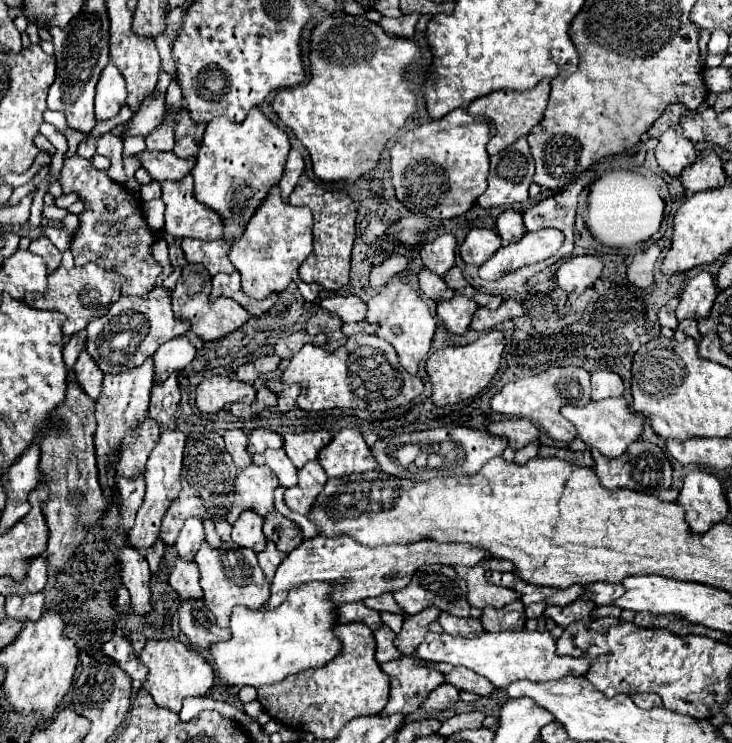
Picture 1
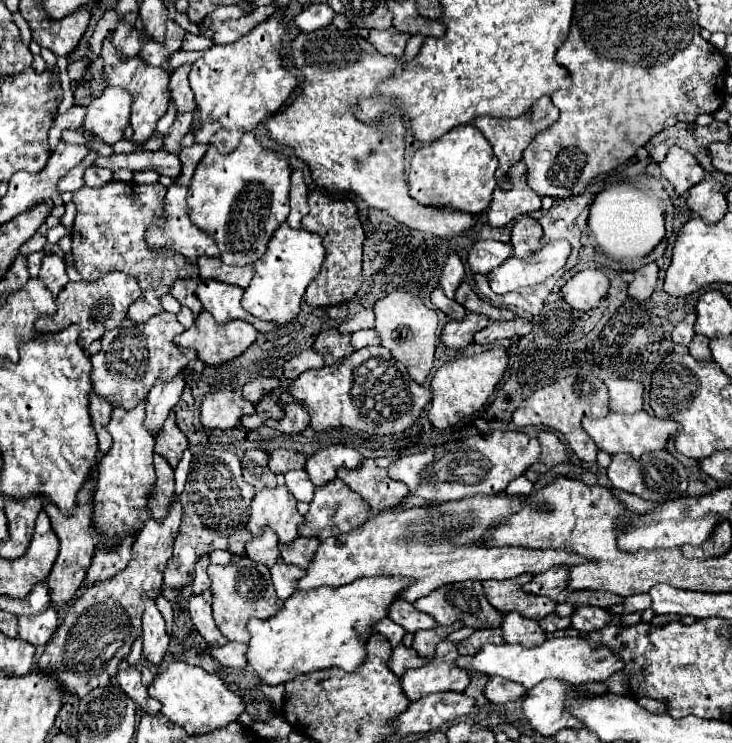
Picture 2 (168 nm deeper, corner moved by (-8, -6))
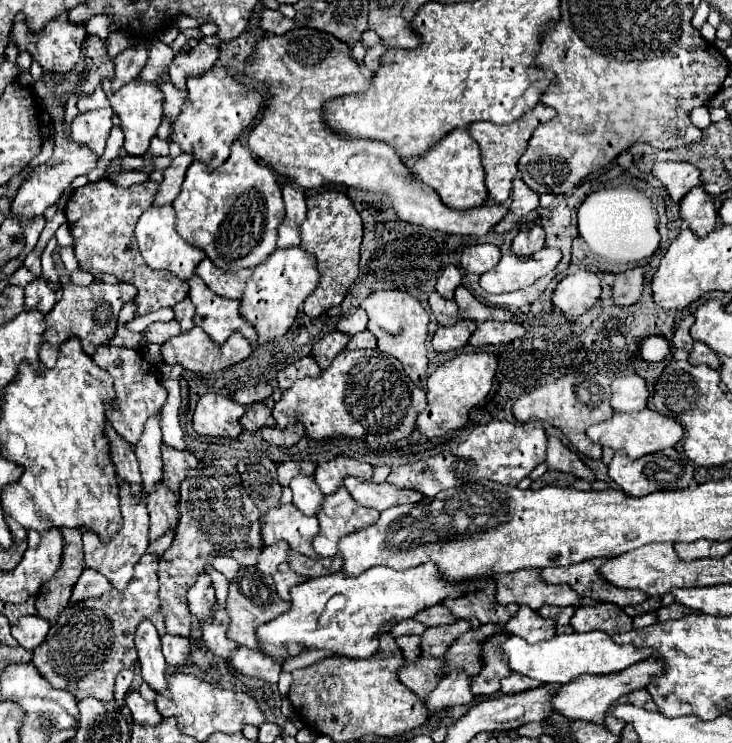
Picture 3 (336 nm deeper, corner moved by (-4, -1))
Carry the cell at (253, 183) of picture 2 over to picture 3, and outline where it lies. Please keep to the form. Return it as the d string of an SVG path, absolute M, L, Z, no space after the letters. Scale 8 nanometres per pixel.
M240 142L232 144L232 152L230 152L228 160L214 172L208 172L208 168L204 164L192 162L186 172L182 192L172 202L172 206L176 212L176 230L180 232L180 236L184 240L188 240L188 244L204 250L206 256L216 264L216 268L220 268L224 272L256 268L258 264L262 264L262 260L266 260L266 256L270 256L270 252L274 252L276 228L284 220L282 190L276 182L274 172L268 166L264 166L262 162L258 162L256 158L252 158L250 150L246 146L242 146Z

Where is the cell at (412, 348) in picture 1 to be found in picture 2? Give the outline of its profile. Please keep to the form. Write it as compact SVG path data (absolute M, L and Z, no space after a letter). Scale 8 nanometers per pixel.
M388 293L374 305L376 315L376 331L382 339L382 347L390 349L392 357L406 365L410 377L416 383L424 383L432 371L434 349L436 349L436 329L438 329L438 315L436 311L428 309L420 297L410 293Z

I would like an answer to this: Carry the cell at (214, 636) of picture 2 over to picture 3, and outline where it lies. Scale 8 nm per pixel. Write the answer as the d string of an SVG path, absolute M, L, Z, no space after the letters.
M216 604L216 608L214 608L214 622L212 622L212 624L202 624L202 640L204 640L206 648L208 648L214 656L218 656L218 658L222 658L222 660L226 660L226 662L230 662L234 648L238 648L238 646L226 636L228 624L230 624L230 618L226 616L226 610L222 610L218 604Z

